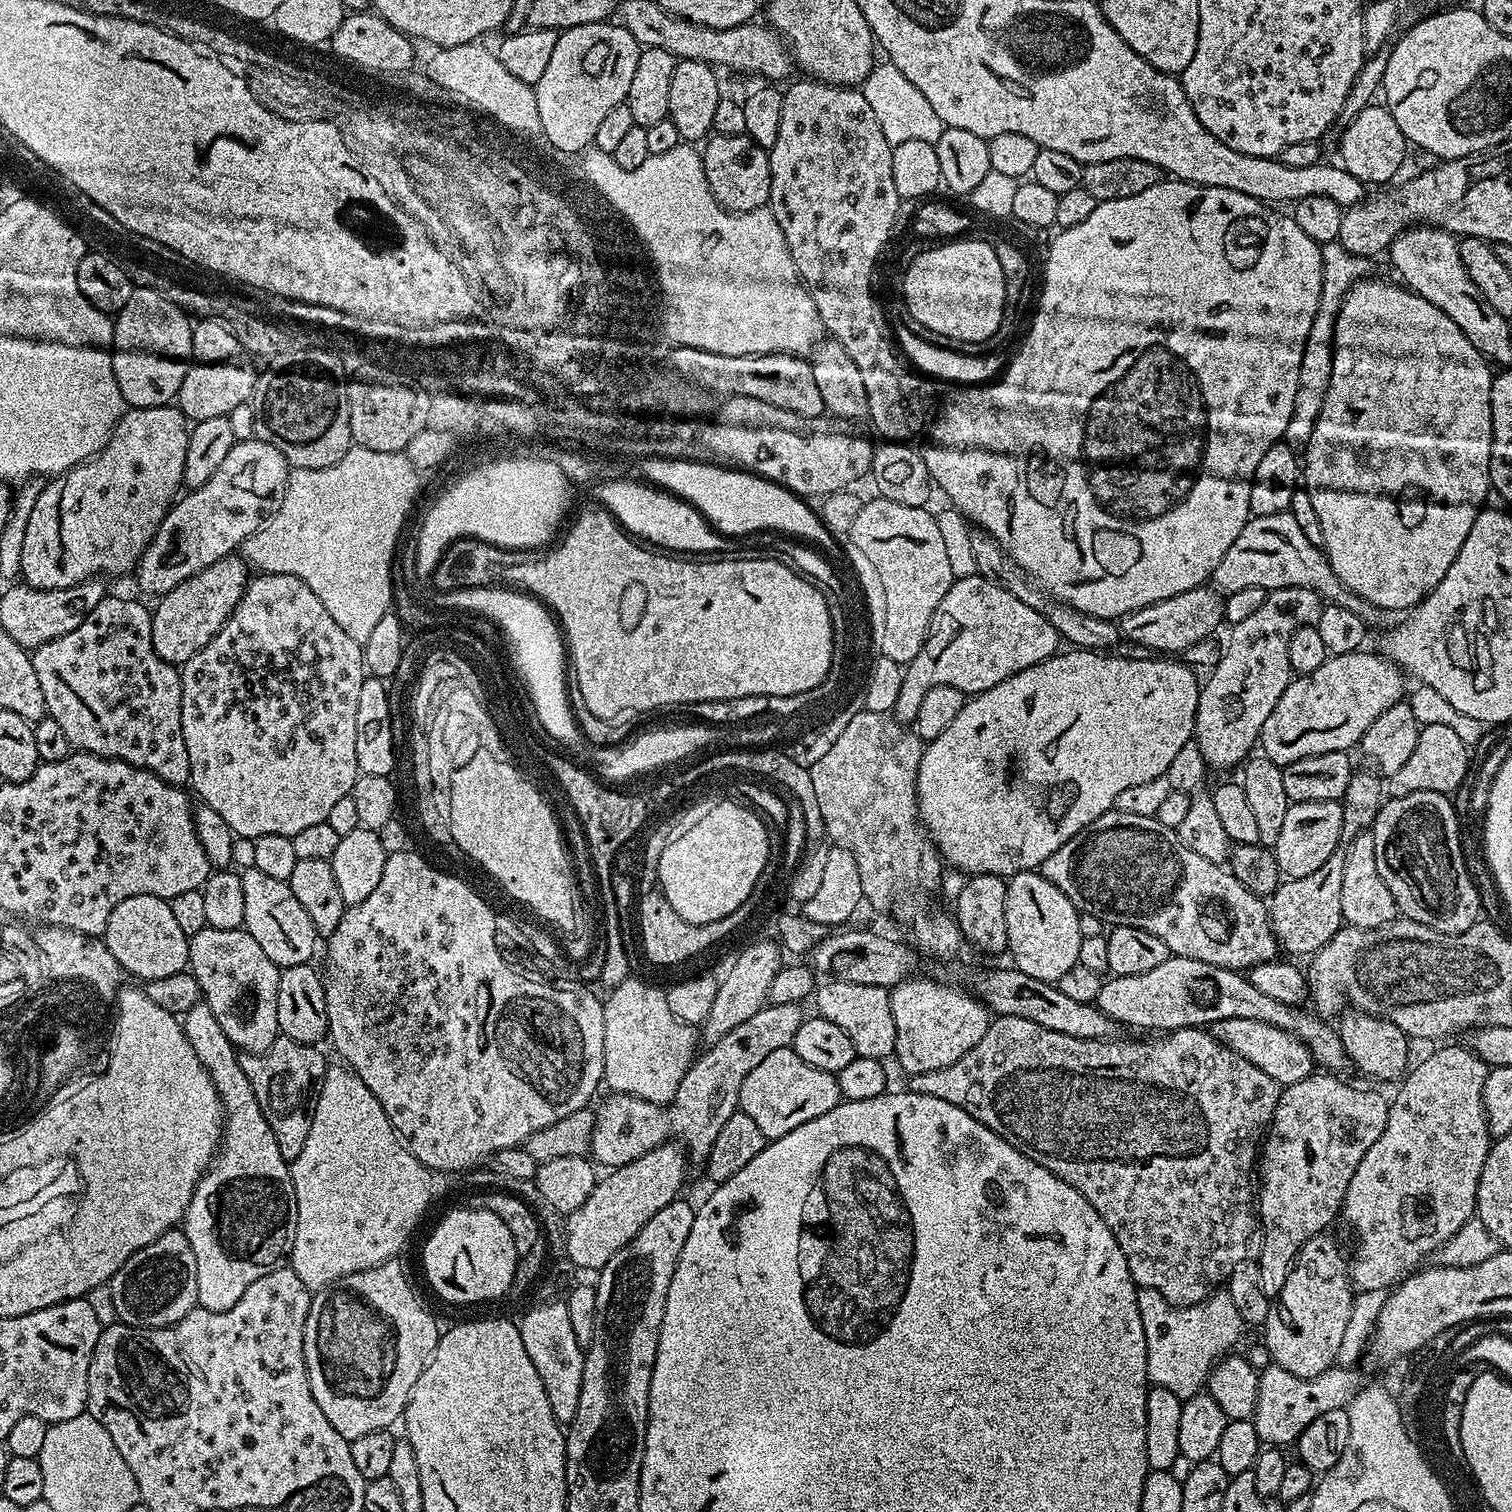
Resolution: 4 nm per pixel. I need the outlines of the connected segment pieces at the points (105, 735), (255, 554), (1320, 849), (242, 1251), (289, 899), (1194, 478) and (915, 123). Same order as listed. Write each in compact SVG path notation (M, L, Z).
M112 594L105 595L102 602L98 602L98 606L94 606L94 610L90 610L90 614L86 614L86 618L82 622L82 626L78 626L78 630L70 630L70 634L62 634L62 638L54 638L50 642L46 642L41 648L35 649L31 653L32 661L34 662L34 670L38 674L38 682L42 685L42 698L46 698L46 706L48 707L47 715L54 718L54 722L58 722L58 726L62 726L63 733L66 734L66 742L72 744L73 749L77 752L89 752L95 756L105 756L111 760L121 760L127 764L133 764L135 768L145 768L147 772L153 772L158 778L162 778L168 784L175 784L177 786L184 786L190 780L190 758L186 754L186 742L182 738L182 686L180 685L180 673L177 665L166 662L154 650L154 642L152 641L152 614L146 607L143 608L136 600L127 600L124 596L112 596Z
M359 446L349 448L346 455L334 466L325 468L298 468L289 471L288 489L281 508L272 519L242 545L242 556L253 569L267 574L297 576L330 610L330 618L363 645L376 623L393 607L391 566L398 551L404 519L416 500L420 484L416 481L417 469L413 468L404 452L366 450Z
M1341 801L1289 803L1282 830L1274 849L1276 865L1285 877L1300 879L1318 870L1326 858L1341 847L1343 828L1343 806Z
M197 1002L190 1011L183 1013L182 1023L194 1054L198 1054L198 1062L202 1062L214 1082L224 1114L220 1147L216 1149L207 1170L196 1184L182 1221L182 1230L190 1242L190 1250L194 1250L194 1262L198 1262L196 1303L206 1310L221 1312L230 1310L230 1306L234 1306L234 1302L238 1302L238 1298L242 1298L242 1294L246 1294L247 1288L253 1282L258 1282L262 1274L270 1274L289 1263L298 1226L298 1206L289 1161L282 1158L274 1130L270 1130L266 1118L262 1118L258 1098L254 1098L254 1090L250 1090L250 1082L246 1074L242 1074L238 1050L230 1038L226 1038L222 1026L218 1026L214 1010L210 1010L206 1003Z
M251 866L245 868L246 870L243 869L240 872L246 909L244 931L250 934L250 938L254 938L254 942L258 942L258 946L262 946L266 958L270 958L270 962L274 962L281 970L309 963L313 959L311 956L316 952L318 937L314 930L314 922L310 922L310 914L306 914L306 910L302 910L302 906L298 902L298 898L294 898L294 890L290 890L286 880L270 878L266 874L262 874L262 870Z
M1175 178L1161 179L1160 183L1150 186L1150 190L1142 190L1142 194L1130 194L1130 198L1099 201L1094 214L1090 214L1086 222L1078 222L1078 226L1070 226L1055 233L1057 236L1053 238L1052 245L1048 248L1048 257L1044 260L1044 289L1040 292L1040 305L1036 308L1036 317L1028 328L1028 337L1021 342L1016 357L1009 362L1004 377L997 384L988 384L985 388L957 387L960 389L941 408L939 405L927 433L928 445L922 448L931 483L948 495L947 503L951 507L959 510L977 529L987 532L996 539L998 546L1006 550L1008 559L1021 572L1035 577L1040 587L1053 600L1074 609L1075 612L1085 612L1103 620L1119 621L1127 612L1133 612L1142 606L1150 606L1154 602L1162 602L1166 598L1174 598L1186 590L1194 590L1211 581L1212 571L1216 569L1218 562L1222 562L1222 557L1226 555L1226 550L1230 550L1234 538L1242 534L1242 526L1246 526L1250 518L1250 486L1254 470L1258 470L1262 454L1266 454L1270 446L1283 441L1286 422L1290 422L1290 413L1294 411L1294 394L1298 391L1298 370L1302 366L1302 350L1306 346L1306 338L1314 322L1322 288L1321 245L1316 244L1314 238L1308 237L1290 214L1284 213L1283 216L1280 212L1283 211L1269 206L1263 200L1250 198L1250 194L1238 194L1238 190L1226 190L1218 186L1203 188L1201 184L1191 184Z
M887 62L881 64L873 67L871 74L863 82L862 91L888 144L895 146L906 141L935 144L943 132L944 125L938 114L935 114L933 106L926 102L922 92L897 67Z

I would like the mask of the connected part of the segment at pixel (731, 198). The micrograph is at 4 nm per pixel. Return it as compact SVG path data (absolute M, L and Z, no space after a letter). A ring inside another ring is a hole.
M709 135L702 144L706 182L714 198L729 212L749 212L767 205L770 198L769 149L743 136Z

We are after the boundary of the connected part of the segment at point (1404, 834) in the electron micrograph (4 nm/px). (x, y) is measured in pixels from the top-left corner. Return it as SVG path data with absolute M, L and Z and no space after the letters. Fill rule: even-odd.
M1442 792L1385 799L1370 829L1386 890L1407 919L1439 932L1465 932L1481 919L1480 896L1464 865L1455 803Z

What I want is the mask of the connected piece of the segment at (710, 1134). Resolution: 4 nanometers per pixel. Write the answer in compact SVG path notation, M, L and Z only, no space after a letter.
M768 1004L754 1014L754 1018L746 1018L742 1026L736 1026L726 1034L717 1044L705 1047L705 1052L701 1051L692 1061L692 1065L686 1070L678 1090L665 1104L655 1104L646 1102L637 1096L631 1096L625 1092L612 1092L601 1102L600 1108L595 1109L596 1121L594 1122L594 1134L592 1135L592 1147L590 1156L597 1165L605 1169L621 1168L654 1150L659 1144L665 1143L669 1138L675 1138L686 1149L687 1155L692 1156L700 1162L707 1161L710 1150L714 1146L714 1138L718 1138L722 1126L726 1126L726 1118L730 1114L738 1111L740 1102L740 1091L742 1082L758 1062L769 1055L774 1054L774 1050L787 1048L792 1043L794 1034L798 1034L798 1026L806 1019L805 1009L799 1004Z

